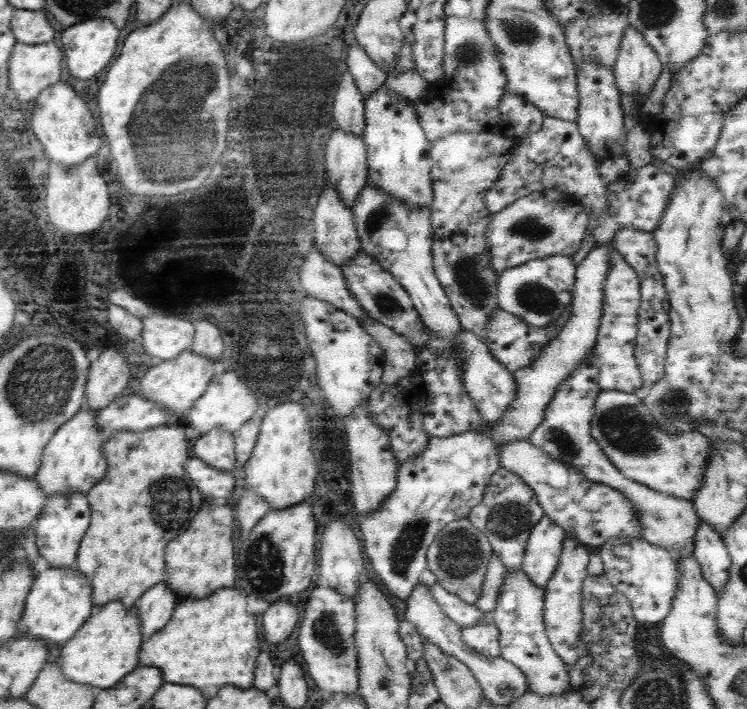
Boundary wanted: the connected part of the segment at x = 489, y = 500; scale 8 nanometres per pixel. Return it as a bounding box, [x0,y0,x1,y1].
[467,467,544,570]

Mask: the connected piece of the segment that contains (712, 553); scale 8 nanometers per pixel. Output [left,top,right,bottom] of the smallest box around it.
[693,521,731,597]

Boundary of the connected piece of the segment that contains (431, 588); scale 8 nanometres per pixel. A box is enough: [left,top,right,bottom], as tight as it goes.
[428,582,485,629]

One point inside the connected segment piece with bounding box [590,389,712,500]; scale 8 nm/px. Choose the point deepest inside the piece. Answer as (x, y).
(672, 463)

